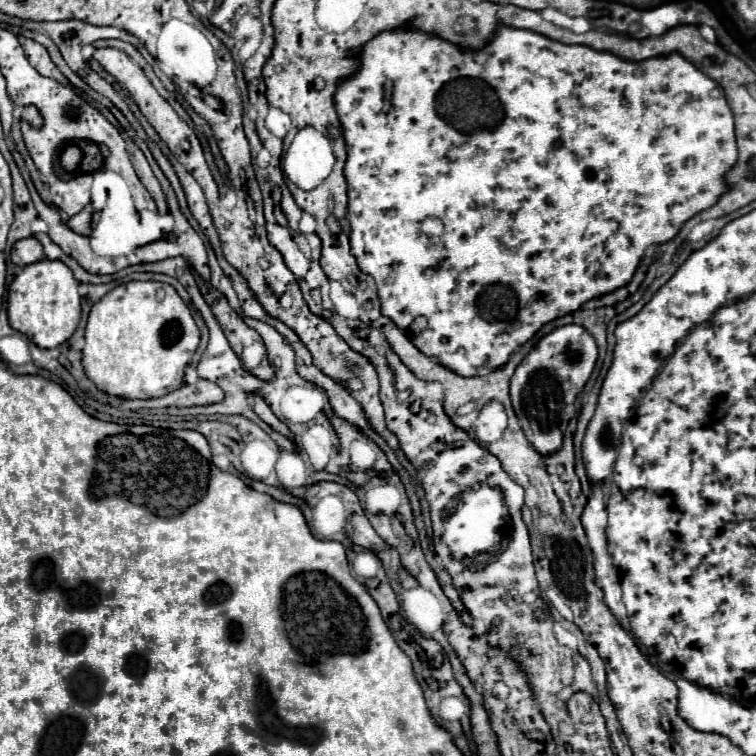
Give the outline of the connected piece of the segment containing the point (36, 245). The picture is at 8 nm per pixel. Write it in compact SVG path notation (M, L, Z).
M30 236L30 238L24 238L24 240L18 240L14 246L12 246L12 262L20 268L28 266L28 264L34 264L38 260L44 258L44 252L42 252L42 244Z

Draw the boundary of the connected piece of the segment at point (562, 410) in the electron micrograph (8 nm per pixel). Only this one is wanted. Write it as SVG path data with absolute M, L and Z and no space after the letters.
M568 324L546 334L518 364L512 376L512 406L528 442L538 454L552 456L562 448L568 422L576 414L576 396L590 380L596 360L598 346L592 334L578 324Z

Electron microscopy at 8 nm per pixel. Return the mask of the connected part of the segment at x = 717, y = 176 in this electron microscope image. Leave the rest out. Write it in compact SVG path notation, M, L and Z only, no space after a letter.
M502 26L480 50L464 50L454 42L446 42L446 38L430 38L422 30L386 30L386 34L378 34L378 38L366 42L358 58L362 58L362 70L354 78L346 78L334 94L348 152L344 176L348 182L348 220L352 226L350 252L360 270L374 278L382 314L400 330L410 328L414 318L424 316L428 328L412 336L414 346L422 354L438 358L448 370L468 378L476 376L480 368L496 370L504 366L544 324L576 312L592 298L628 286L644 250L670 242L686 220L714 206L726 192L726 174L738 162L734 114L721 87L678 52L632 62L590 46L564 44L532 30Z

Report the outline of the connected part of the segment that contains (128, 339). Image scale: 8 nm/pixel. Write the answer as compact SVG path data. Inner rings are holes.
M128 282L100 298L88 316L82 366L98 390L118 398L158 398L184 384L184 368L200 342L188 306L170 284Z

